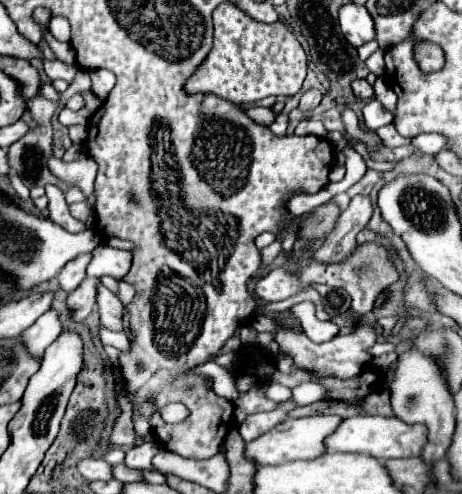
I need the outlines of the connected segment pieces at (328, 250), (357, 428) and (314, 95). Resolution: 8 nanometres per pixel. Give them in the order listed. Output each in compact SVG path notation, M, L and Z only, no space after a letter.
M357 195L347 210L339 216L333 232L327 236L325 244L313 254L315 260L321 262L339 262L347 258L355 248L355 236L367 226L367 222L373 216L373 206L369 198Z
M385 416L347 418L333 434L329 434L329 438L325 438L327 452L357 452L357 454L361 452L381 462L389 458L419 456L423 444L425 444L425 426L409 426L399 418L385 418Z
M315 88L307 90L307 92L301 96L299 108L301 108L301 110L313 110L313 108L317 108L319 102L321 102L321 96L323 96L323 94L321 94L319 90L315 90Z

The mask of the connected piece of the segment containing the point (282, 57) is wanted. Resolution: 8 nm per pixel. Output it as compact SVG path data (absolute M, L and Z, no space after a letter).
M233 2L213 10L213 48L185 84L189 94L215 94L233 104L253 104L265 96L295 96L305 80L307 56L293 32L281 22L265 24L249 18Z

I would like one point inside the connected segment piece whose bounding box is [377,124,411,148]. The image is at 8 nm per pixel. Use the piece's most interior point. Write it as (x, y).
(390, 137)

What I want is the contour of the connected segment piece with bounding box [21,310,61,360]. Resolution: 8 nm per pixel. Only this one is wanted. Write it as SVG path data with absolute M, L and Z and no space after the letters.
M53 310L45 312L35 320L33 326L29 326L21 334L21 344L27 348L27 354L31 358L41 358L45 348L61 334L61 322Z

